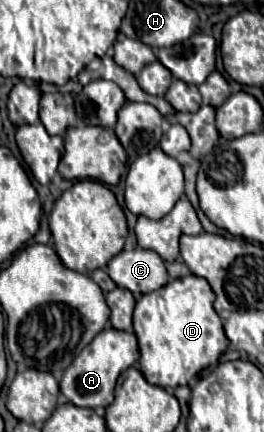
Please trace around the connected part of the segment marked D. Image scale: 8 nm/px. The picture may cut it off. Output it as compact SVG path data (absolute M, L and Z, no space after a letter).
M188 274L184 278L172 280L160 290L154 290L150 294L144 294L136 302L136 310L133 313L133 331L138 338L138 350L140 350L140 372L150 384L158 384L160 388L176 388L180 384L188 384L196 374L200 374L204 368L218 362L218 358L228 348L228 338L222 328L222 320L212 308L214 304L214 292L210 284L194 274Z

